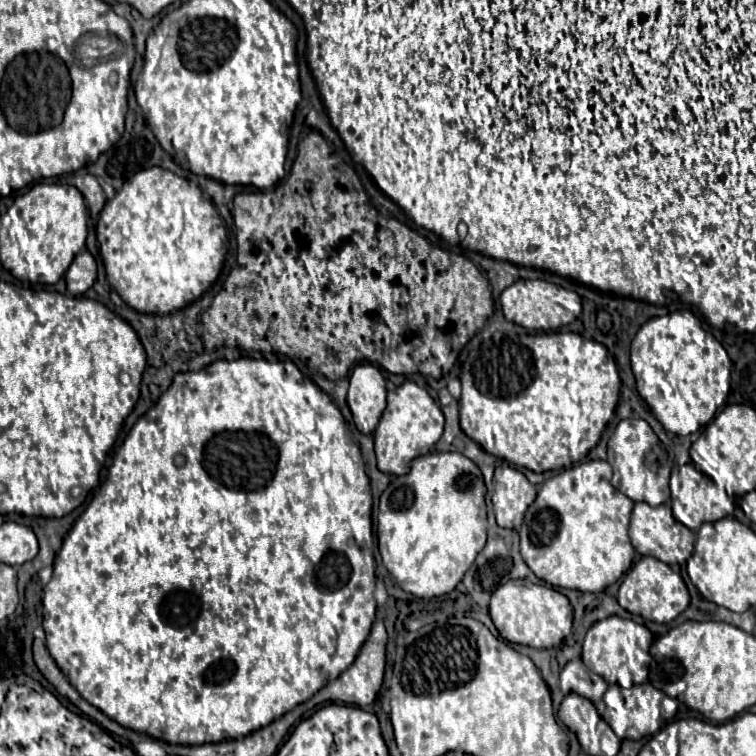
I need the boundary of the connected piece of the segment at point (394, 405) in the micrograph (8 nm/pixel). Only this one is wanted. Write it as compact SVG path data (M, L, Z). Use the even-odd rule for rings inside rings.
M405 381L401 387L387 395L387 407L383 417L375 429L375 453L377 453L377 467L389 475L403 475L411 469L411 461L421 457L423 453L433 451L435 443L443 435L445 417L433 397L415 385L413 381Z

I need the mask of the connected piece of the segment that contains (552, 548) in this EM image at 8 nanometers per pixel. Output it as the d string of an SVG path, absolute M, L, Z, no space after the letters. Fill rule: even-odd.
M595 459L565 469L559 475L547 479L539 487L535 503L525 513L525 521L519 529L519 537L521 537L523 561L545 583L563 589L599 593L605 587L613 585L631 567L635 551L629 541L627 527L633 511L633 501L623 493L619 493L609 479L611 479L611 465L603 459Z

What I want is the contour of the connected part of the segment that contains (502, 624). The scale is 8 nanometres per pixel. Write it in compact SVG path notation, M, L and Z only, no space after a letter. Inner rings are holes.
M513 579L497 587L491 595L489 615L503 639L539 649L557 647L571 633L573 623L573 609L563 593L549 585L537 585L527 579Z

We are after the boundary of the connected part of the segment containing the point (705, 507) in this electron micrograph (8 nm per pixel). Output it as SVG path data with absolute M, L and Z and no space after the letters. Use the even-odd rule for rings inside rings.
M691 463L676 467L672 470L669 488L671 495L672 513L677 521L689 527L691 531L697 531L705 523L705 521L717 521L721 517L732 515L735 509L733 499L726 495L725 492L719 491L715 487L715 483L703 473L699 471L695 465Z

